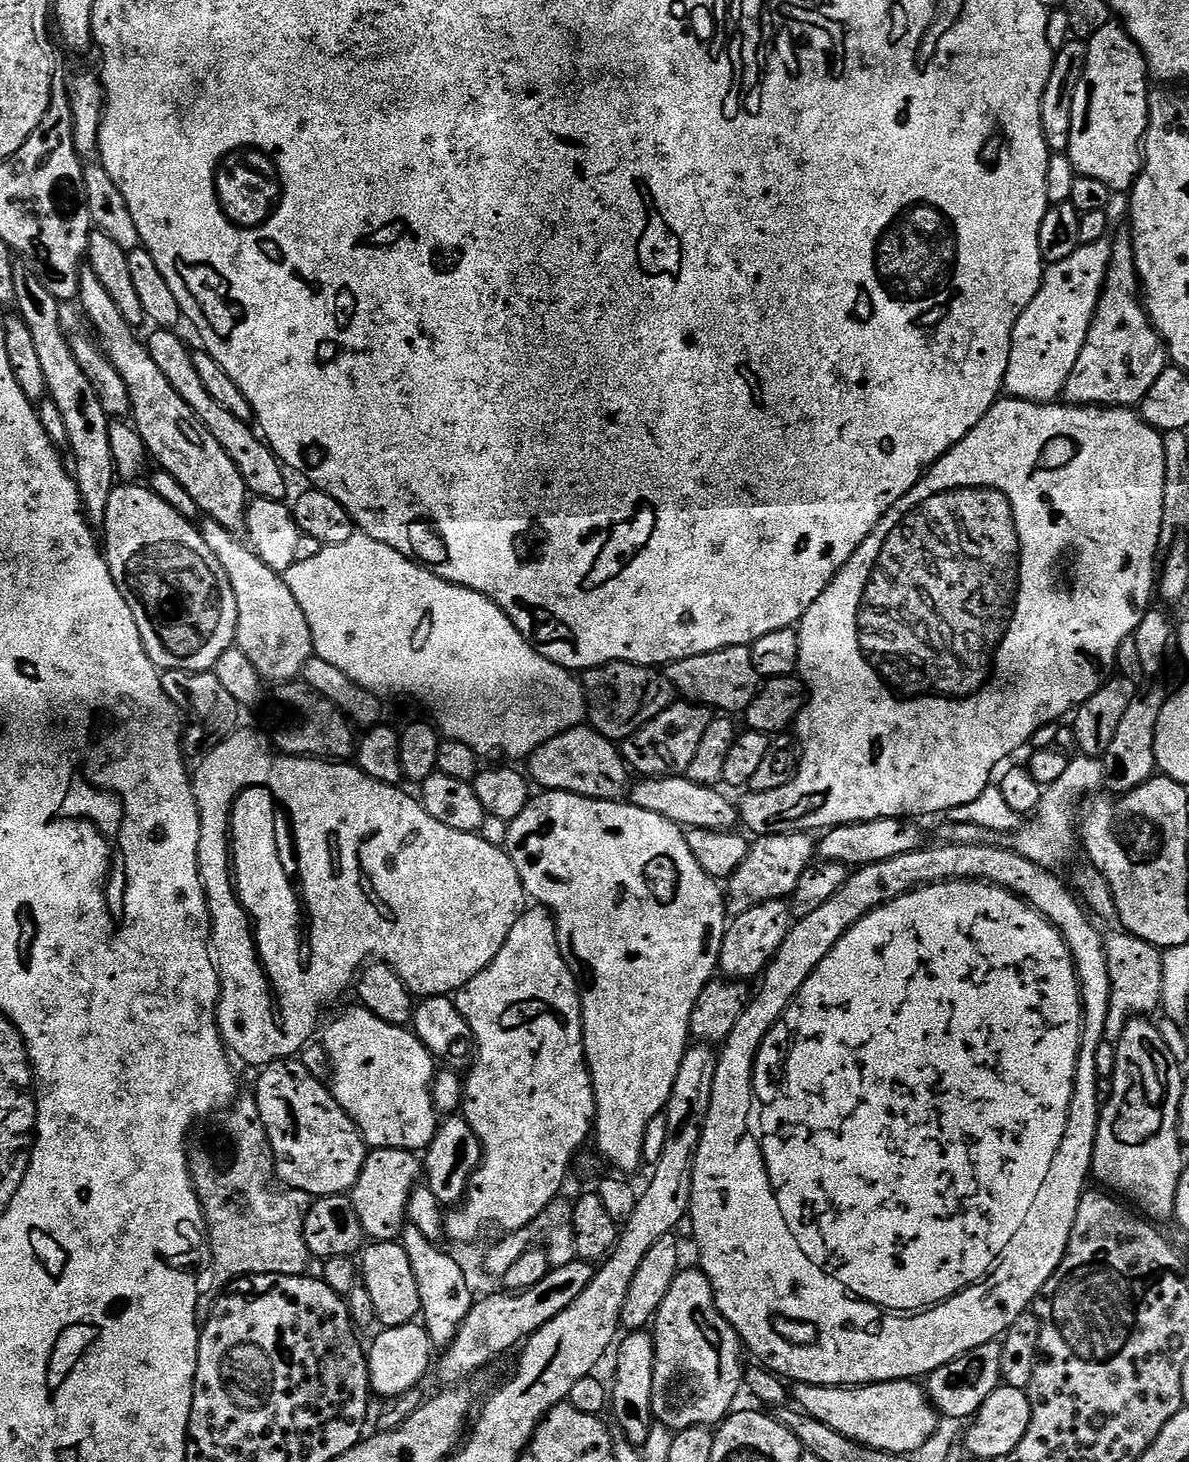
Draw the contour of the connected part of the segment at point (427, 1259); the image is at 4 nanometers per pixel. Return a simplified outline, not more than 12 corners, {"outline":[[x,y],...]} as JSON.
{"outline":[[405,1227],[433,1349],[454,1342],[474,1303],[451,1251]]}

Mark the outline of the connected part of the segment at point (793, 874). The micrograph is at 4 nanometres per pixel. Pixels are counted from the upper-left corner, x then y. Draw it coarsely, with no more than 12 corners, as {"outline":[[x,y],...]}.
{"outline":[[806,832],[753,839],[727,915],[791,897],[817,855]]}

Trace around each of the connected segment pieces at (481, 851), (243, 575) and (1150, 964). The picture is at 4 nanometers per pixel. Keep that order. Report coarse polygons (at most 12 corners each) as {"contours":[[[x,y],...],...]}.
{"contours":[[[240,730],[199,761],[225,1045],[295,1057],[371,960],[459,992],[504,848]],[[207,518],[198,527],[238,602],[235,647],[266,682],[314,655],[283,575]],[[1107,933],[1104,1038],[1161,1007],[1161,949]]]}

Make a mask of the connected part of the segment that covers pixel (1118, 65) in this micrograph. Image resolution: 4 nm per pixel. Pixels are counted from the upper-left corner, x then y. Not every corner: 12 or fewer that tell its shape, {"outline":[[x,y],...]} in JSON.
{"outline":[[1120,22],[1088,37],[1067,155],[1127,193],[1150,73]]}

